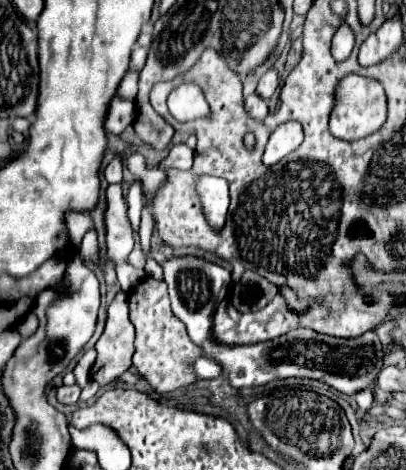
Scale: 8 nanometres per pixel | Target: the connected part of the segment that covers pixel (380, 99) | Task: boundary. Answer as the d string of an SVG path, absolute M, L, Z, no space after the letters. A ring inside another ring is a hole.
M349 75L337 87L337 105L329 119L329 131L343 141L357 141L363 139L383 127L387 119L387 95L383 85L369 77Z

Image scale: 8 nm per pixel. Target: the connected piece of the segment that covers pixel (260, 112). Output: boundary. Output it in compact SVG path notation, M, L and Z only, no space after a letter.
M249 95L245 99L245 111L249 117L253 117L255 121L263 121L267 117L267 103L259 97L259 95Z

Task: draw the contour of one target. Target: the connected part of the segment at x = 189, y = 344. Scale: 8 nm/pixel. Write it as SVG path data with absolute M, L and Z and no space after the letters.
M143 277L136 287L129 291L129 317L135 325L135 359L139 375L147 379L147 383L157 393L171 393L175 389L193 385L199 377L193 371L193 363L199 357L205 357L203 349L195 345L181 321L171 311L170 299L165 281L155 281L153 277Z

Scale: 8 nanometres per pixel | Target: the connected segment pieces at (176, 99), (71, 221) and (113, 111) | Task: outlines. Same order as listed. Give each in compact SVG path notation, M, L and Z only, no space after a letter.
M181 84L170 93L167 99L167 106L169 112L176 120L187 122L194 119L194 116L205 117L209 115L209 106L203 92L200 90L194 84Z
M69 213L67 215L67 227L69 227L69 237L71 237L71 243L73 245L79 245L83 235L89 231L89 229L95 229L93 225L93 219L89 213Z
M115 97L111 101L105 129L113 135L121 135L135 121L135 101L123 101L123 97Z

